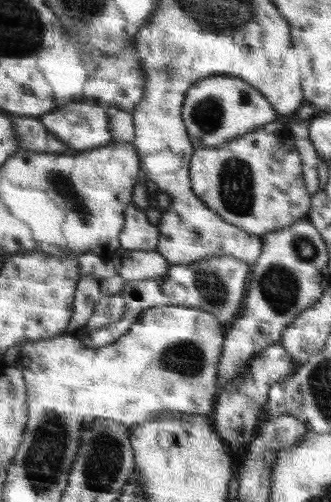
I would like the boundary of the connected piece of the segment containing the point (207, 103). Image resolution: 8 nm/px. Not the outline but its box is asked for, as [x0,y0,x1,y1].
[181,75,276,150]

